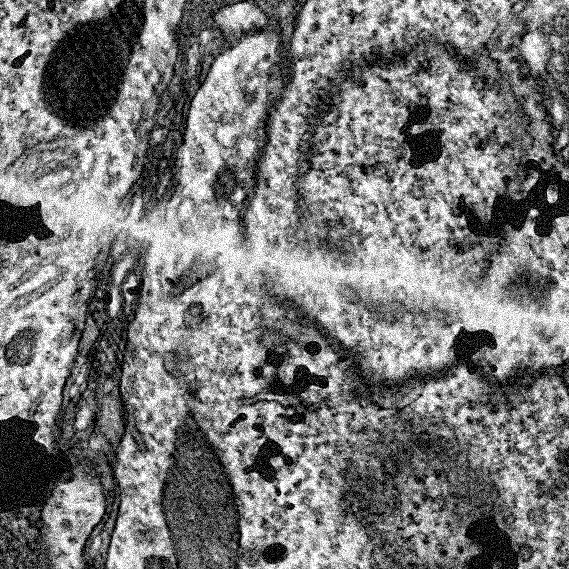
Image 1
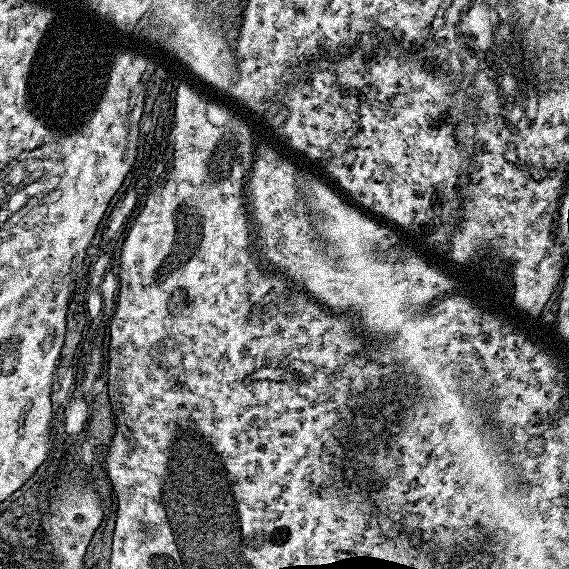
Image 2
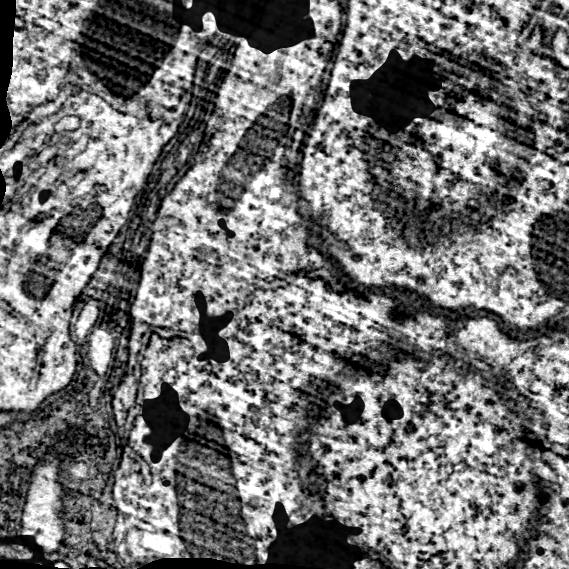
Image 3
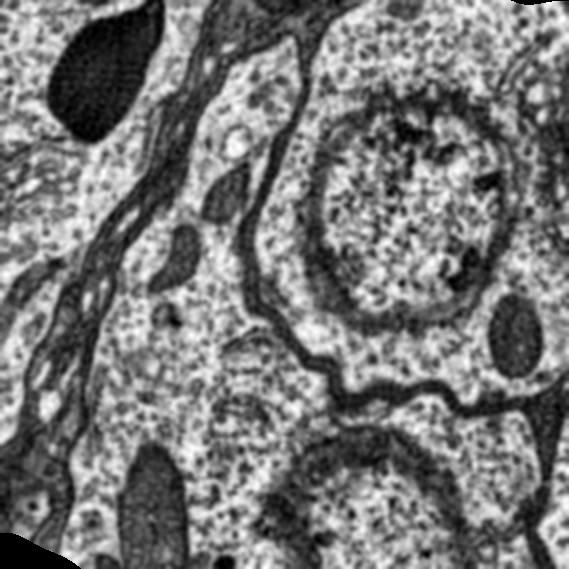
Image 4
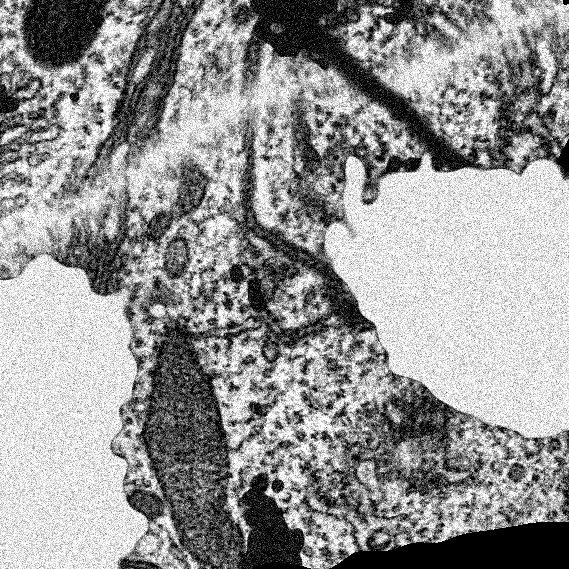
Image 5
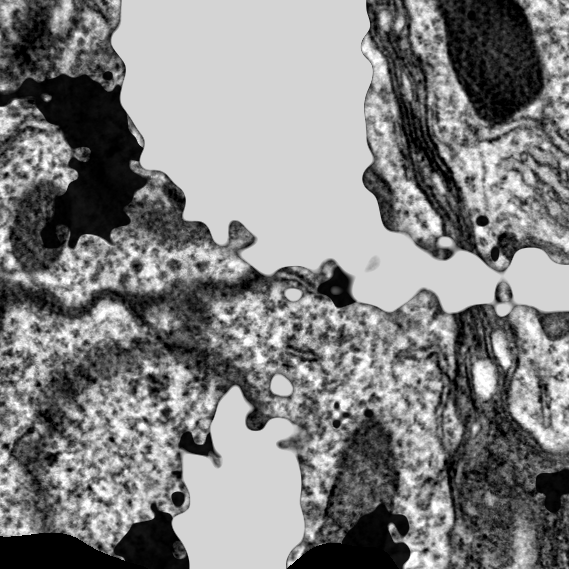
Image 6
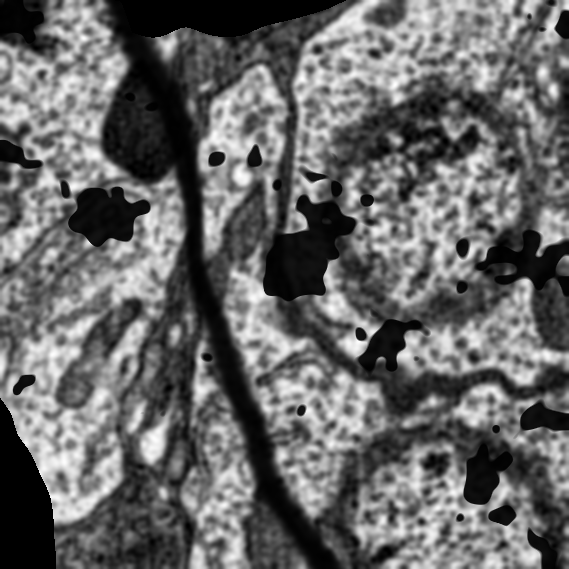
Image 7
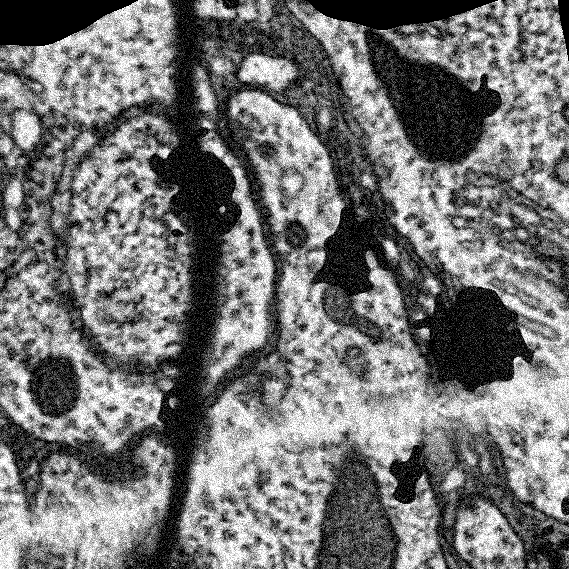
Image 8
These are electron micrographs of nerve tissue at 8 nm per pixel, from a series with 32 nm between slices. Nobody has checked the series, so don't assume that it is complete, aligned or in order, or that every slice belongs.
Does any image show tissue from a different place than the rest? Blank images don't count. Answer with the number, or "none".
none

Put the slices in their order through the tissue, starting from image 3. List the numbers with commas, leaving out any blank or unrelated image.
3, 6, 7, 4, 2, 1, 8, 5

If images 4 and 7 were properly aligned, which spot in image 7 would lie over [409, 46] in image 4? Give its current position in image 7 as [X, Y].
[397, 49]

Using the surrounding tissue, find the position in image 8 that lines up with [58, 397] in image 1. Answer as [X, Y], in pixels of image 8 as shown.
[491, 427]

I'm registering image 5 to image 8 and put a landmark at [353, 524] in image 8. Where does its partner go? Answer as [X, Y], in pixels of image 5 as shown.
[185, 410]

